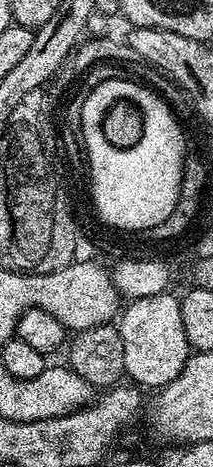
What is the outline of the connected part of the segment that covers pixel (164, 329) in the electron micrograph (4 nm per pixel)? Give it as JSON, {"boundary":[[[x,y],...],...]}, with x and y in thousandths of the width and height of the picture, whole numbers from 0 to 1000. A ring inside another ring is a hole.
{"boundary":[[[784,623],[728,636],[681,636],[606,647],[568,664],[549,690],[554,713],[582,734],[582,777],[596,792],[629,794],[653,782],[667,790],[704,790],[742,764],[746,818],[775,820],[826,812],[892,767],[892,730],[873,722],[864,683],[826,668],[826,636]],[[817,645],[817,653],[812,653]]]}

